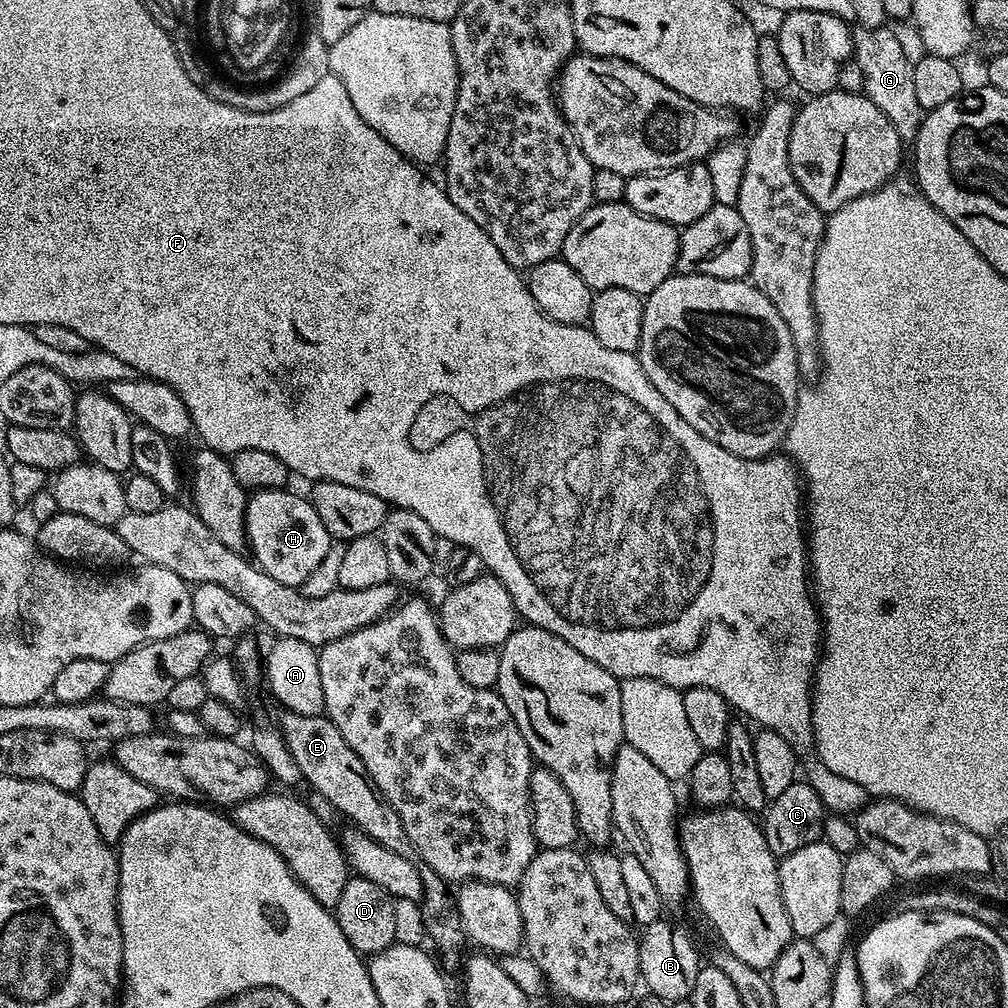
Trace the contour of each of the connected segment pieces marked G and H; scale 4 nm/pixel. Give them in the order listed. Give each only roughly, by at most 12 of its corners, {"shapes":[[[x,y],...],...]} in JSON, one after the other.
{"shapes":[[[881,26],[855,41],[863,95],[901,141],[915,139],[924,110],[913,61]],[[284,488],[248,498],[253,561],[299,589],[333,538],[311,499]]]}

